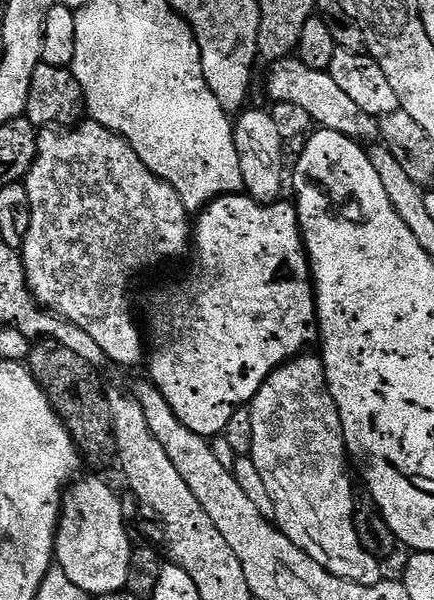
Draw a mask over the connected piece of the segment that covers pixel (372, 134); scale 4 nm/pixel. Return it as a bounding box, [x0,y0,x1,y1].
[267,57,380,145]

